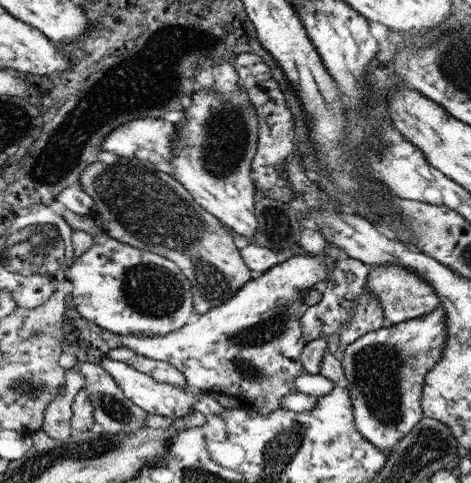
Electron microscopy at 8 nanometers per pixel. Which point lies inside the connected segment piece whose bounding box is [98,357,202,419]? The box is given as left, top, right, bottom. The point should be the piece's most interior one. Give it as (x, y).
(154, 397)

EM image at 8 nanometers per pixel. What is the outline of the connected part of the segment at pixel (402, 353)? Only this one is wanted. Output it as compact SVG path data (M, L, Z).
M440 305L430 314L364 334L339 355L349 384L356 430L386 456L420 422L425 376L442 357L447 336L446 314Z

